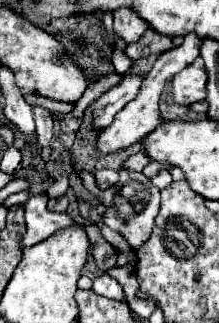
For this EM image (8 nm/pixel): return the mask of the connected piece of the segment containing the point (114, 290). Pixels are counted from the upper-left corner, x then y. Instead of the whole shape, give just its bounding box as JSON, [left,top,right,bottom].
[92,275,124,299]

